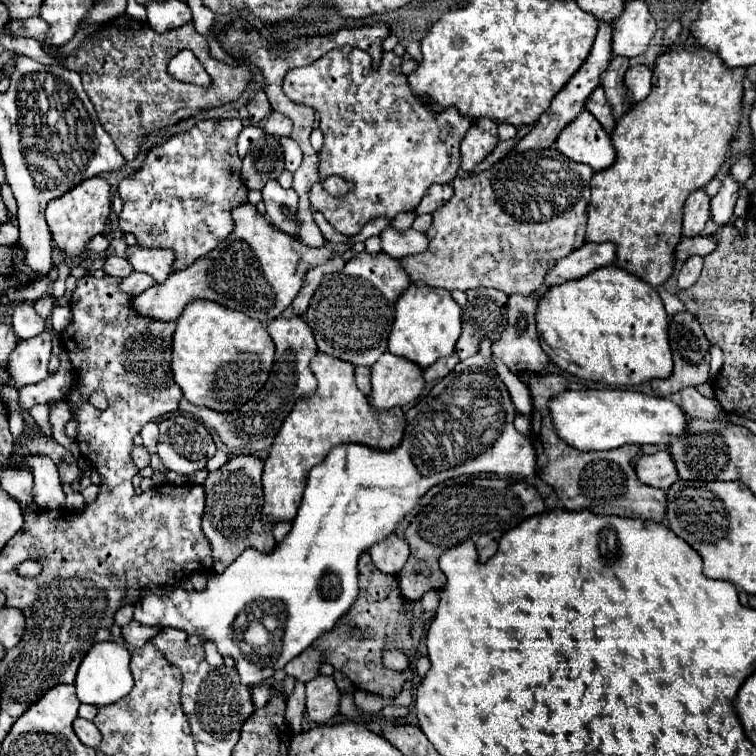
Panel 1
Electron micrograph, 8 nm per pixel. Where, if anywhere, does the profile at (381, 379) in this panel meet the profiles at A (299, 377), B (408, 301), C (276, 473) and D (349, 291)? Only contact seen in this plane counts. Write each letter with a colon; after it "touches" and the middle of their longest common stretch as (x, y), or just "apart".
A: apart
B: touches (405, 358)
C: touches (378, 408)
D: touches (377, 359)

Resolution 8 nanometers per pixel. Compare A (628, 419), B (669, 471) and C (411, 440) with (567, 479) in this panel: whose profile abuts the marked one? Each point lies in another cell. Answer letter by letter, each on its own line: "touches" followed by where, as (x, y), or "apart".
A: touches (570, 444)
B: touches (642, 482)
C: touches (535, 453)

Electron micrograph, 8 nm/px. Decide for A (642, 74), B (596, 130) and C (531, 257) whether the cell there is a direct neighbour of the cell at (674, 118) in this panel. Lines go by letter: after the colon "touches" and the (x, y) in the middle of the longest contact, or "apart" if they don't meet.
A: touches (651, 87)
B: touches (615, 154)
C: touches (587, 206)

